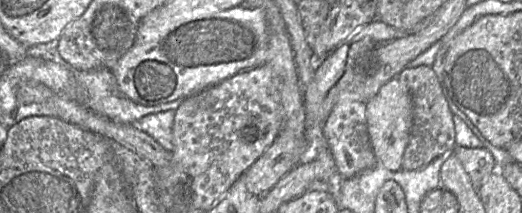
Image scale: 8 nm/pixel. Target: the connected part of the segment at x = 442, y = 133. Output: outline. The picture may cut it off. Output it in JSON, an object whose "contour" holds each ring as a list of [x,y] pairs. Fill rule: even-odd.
{"contour":[[[431,66],[405,67],[398,74],[398,78],[410,95],[413,116],[409,142],[403,154],[401,169],[418,170],[443,154],[452,154],[456,146],[453,113]]]}

